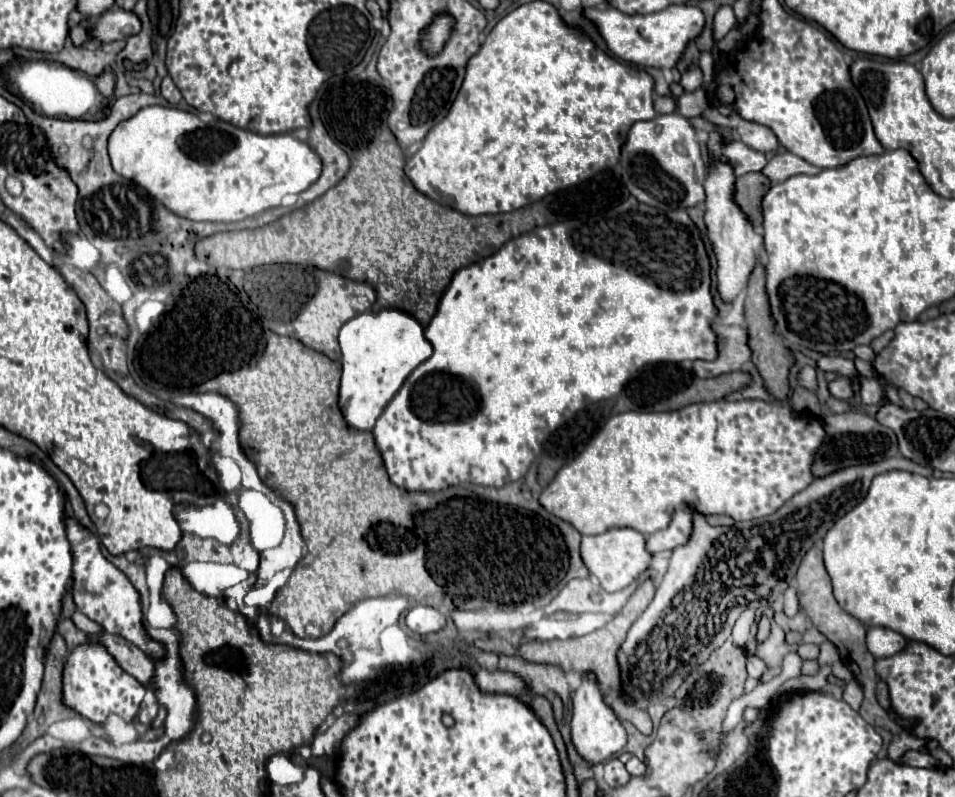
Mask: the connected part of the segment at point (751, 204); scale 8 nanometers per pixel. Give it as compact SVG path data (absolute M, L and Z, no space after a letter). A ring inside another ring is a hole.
M762 172L744 174L736 180L736 202L748 214L758 234L762 234L762 194L766 194L770 186L770 180L762 178Z

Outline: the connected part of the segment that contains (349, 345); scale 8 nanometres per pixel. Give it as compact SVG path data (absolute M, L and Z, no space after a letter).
M384 308L378 312L364 312L352 320L348 320L338 336L340 348L342 348L342 382L340 382L340 408L344 412L344 418L348 426L356 430L372 430L374 422L380 418L382 410L390 404L390 398L400 390L402 382L422 364L430 358L434 352L428 338L424 336L422 324L404 310L396 308Z

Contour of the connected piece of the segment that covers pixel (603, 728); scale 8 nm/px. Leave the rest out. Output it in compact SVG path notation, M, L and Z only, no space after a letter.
M586 674L582 678L580 688L574 692L572 696L572 722L570 722L570 734L572 734L572 744L576 748L576 752L590 764L602 764L604 760L610 760L614 756L618 756L624 746L626 746L626 730L622 728L620 720L616 718L616 714L606 706L596 682L592 674Z

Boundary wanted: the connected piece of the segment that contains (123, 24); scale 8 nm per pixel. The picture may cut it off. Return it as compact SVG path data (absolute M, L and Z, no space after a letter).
M114 6L98 18L98 26L92 30L92 36L100 42L114 42L114 40L130 38L140 30L142 30L142 22L134 12Z

